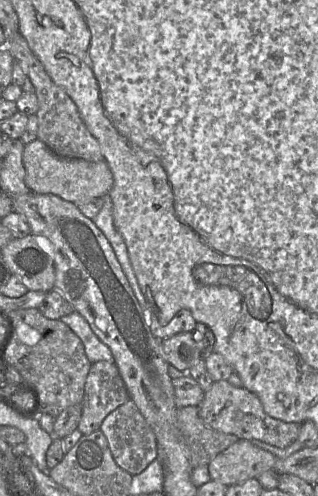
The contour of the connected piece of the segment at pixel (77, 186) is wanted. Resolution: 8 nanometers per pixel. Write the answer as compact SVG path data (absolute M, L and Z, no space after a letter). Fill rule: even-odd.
M38 138L24 146L23 165L25 184L31 192L54 194L77 206L109 195L114 184L113 174L106 159L93 162L60 157Z

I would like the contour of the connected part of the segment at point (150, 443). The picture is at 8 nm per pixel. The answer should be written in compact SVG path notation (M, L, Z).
M131 399L109 413L103 420L100 430L108 441L116 464L132 476L143 472L158 456L155 434Z

